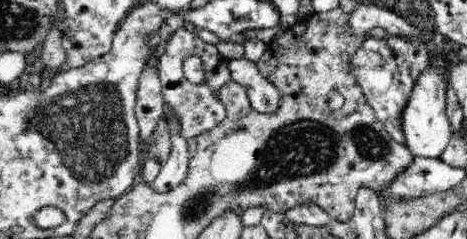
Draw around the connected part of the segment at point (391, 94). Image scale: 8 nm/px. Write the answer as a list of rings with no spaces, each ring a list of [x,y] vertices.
[[[367,35],[359,48],[349,57],[351,76],[358,83],[358,88],[362,90],[362,94],[366,95],[366,102],[375,110],[375,117],[386,127],[390,137],[393,137],[394,141],[404,147],[407,145],[404,144],[403,132],[399,130],[399,116],[402,113],[403,106],[406,105],[407,94],[410,93],[415,78],[419,76],[419,73],[422,72],[429,61],[430,44],[416,42],[416,39],[414,37],[414,42],[406,42],[406,40],[392,35],[392,38],[388,38],[388,40],[370,40]]]

